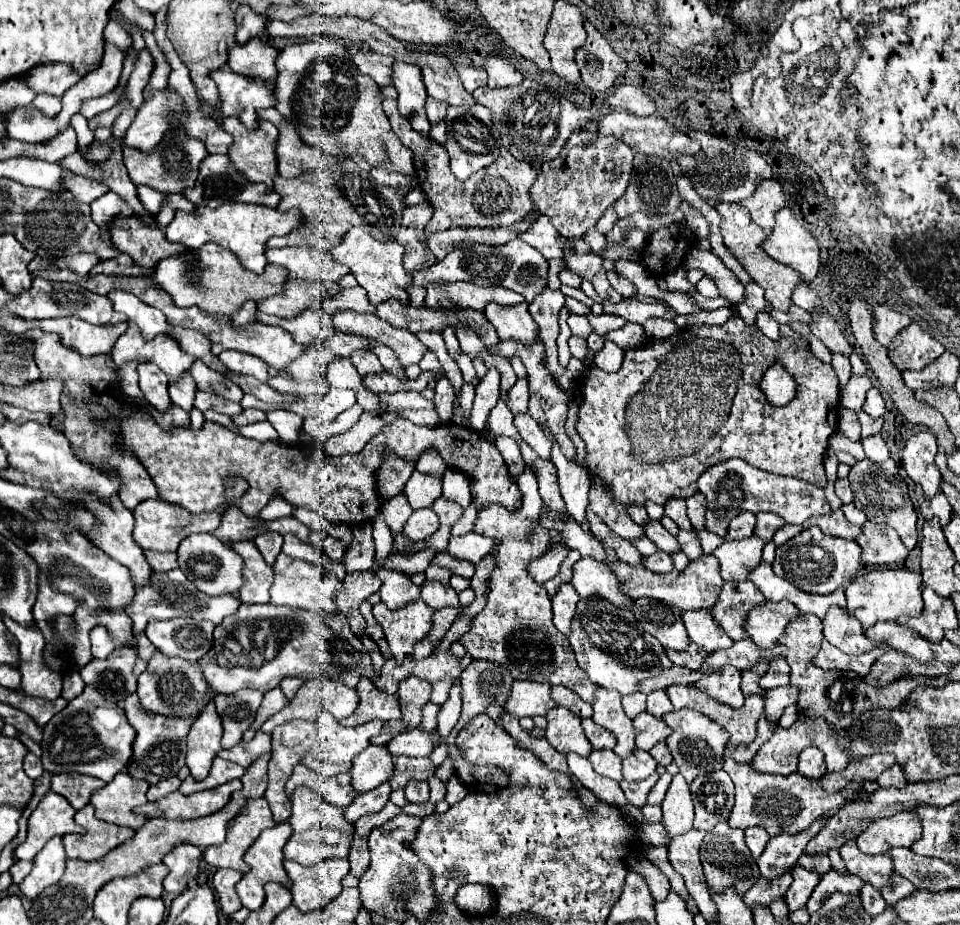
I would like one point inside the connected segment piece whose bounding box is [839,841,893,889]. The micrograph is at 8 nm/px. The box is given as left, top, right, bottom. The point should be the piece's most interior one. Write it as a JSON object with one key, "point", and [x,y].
{"point":[876,869]}

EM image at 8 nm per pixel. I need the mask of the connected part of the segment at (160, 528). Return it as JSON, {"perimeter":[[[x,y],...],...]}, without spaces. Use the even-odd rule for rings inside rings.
{"perimeter":[[[161,499],[141,501],[141,503],[135,507],[133,517],[135,517],[133,539],[137,541],[139,547],[143,547],[143,549],[153,549],[153,551],[177,551],[179,543],[181,543],[187,535],[191,535],[191,533],[205,533],[205,531],[211,533],[211,531],[217,529],[219,519],[221,519],[221,515],[219,515],[217,511],[193,515],[193,513],[185,511],[183,507],[165,503],[165,501],[161,501]]]}

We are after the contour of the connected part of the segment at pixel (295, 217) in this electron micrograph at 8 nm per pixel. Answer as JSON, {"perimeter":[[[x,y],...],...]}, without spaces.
{"perimeter":[[[225,203],[217,209],[197,205],[191,213],[177,211],[173,221],[165,227],[165,235],[173,243],[181,243],[185,247],[197,249],[207,241],[219,243],[233,251],[241,265],[253,273],[263,273],[267,259],[265,259],[265,243],[273,235],[287,235],[295,227],[301,225],[301,213],[293,211],[277,211],[263,205],[245,205],[245,203]]]}

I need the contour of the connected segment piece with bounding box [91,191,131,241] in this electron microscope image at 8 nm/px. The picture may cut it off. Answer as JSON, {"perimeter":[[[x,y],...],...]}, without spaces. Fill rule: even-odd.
{"perimeter":[[[105,193],[101,195],[97,201],[91,203],[91,211],[93,211],[93,221],[101,227],[103,239],[109,241],[109,231],[107,231],[107,223],[115,217],[115,215],[131,215],[131,207],[115,193]]]}

